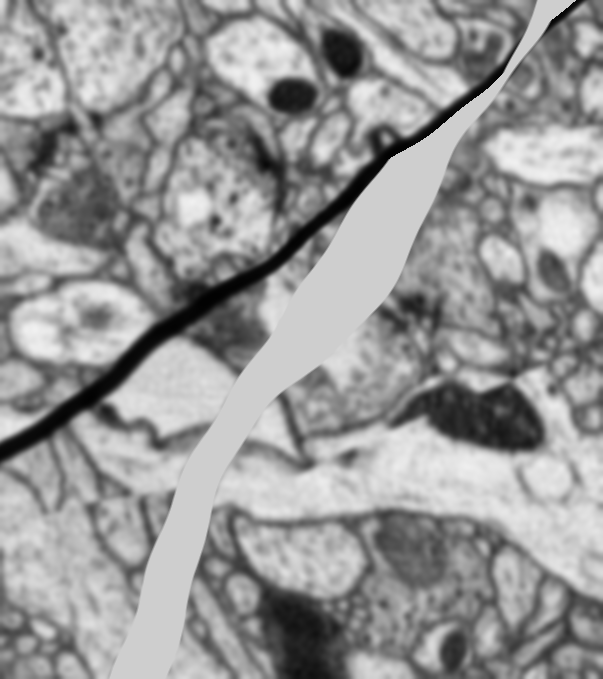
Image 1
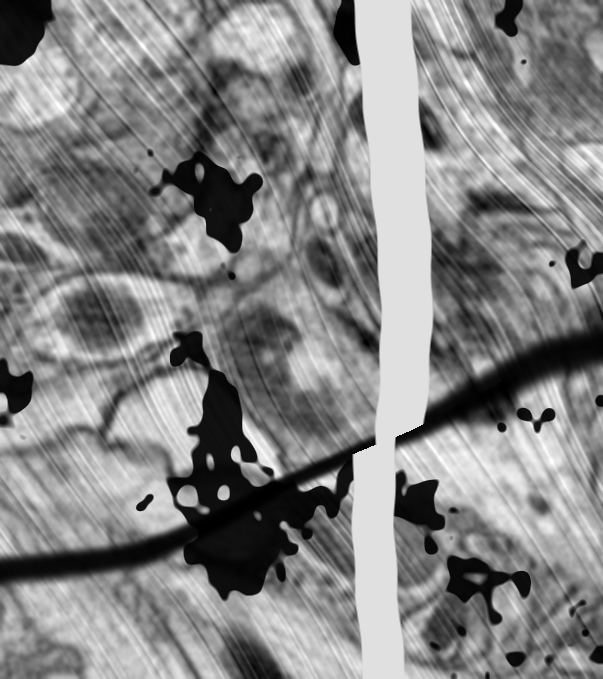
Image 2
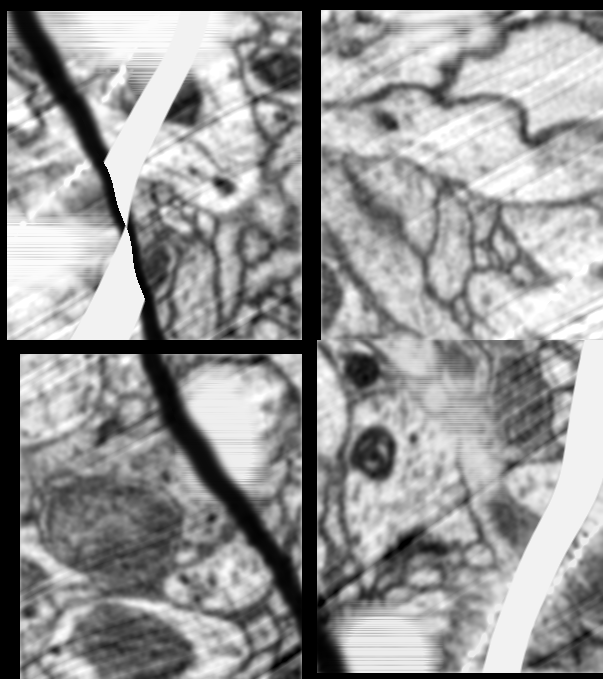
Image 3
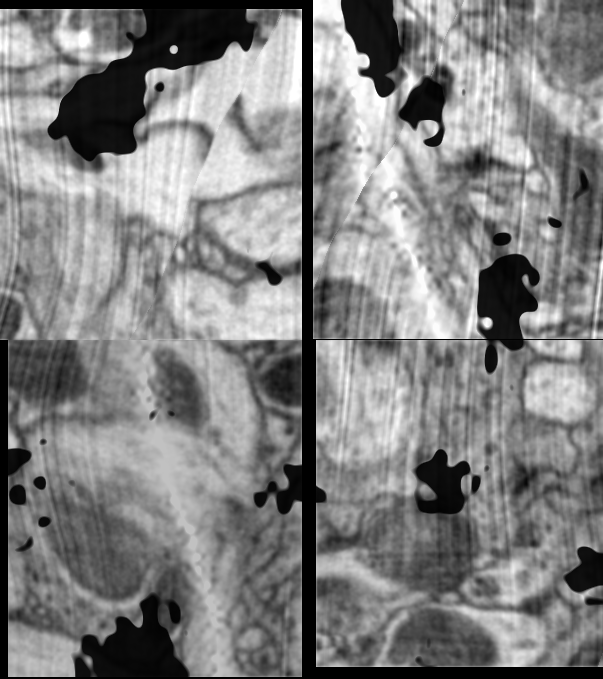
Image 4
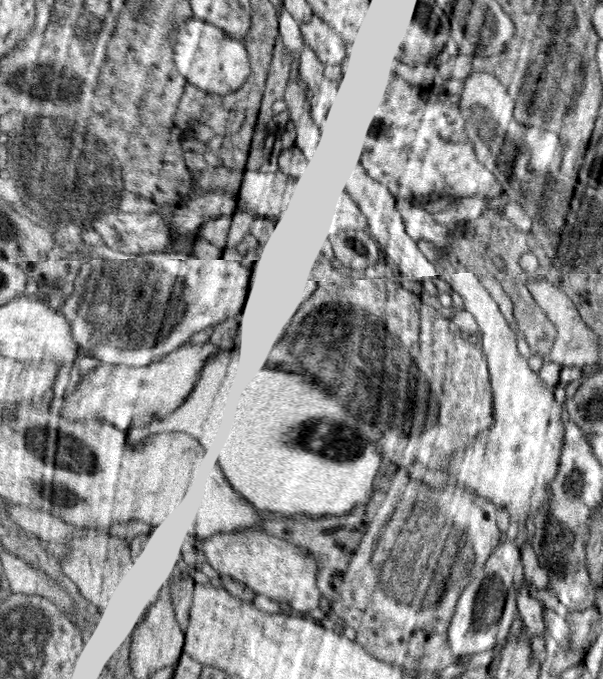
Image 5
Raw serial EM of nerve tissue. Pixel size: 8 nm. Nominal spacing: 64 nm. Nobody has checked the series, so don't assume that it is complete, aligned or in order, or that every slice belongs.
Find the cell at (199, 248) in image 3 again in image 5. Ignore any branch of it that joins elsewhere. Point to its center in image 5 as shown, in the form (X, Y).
(518, 670)

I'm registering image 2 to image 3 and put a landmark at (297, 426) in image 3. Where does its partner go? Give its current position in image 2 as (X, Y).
(299, 64)

